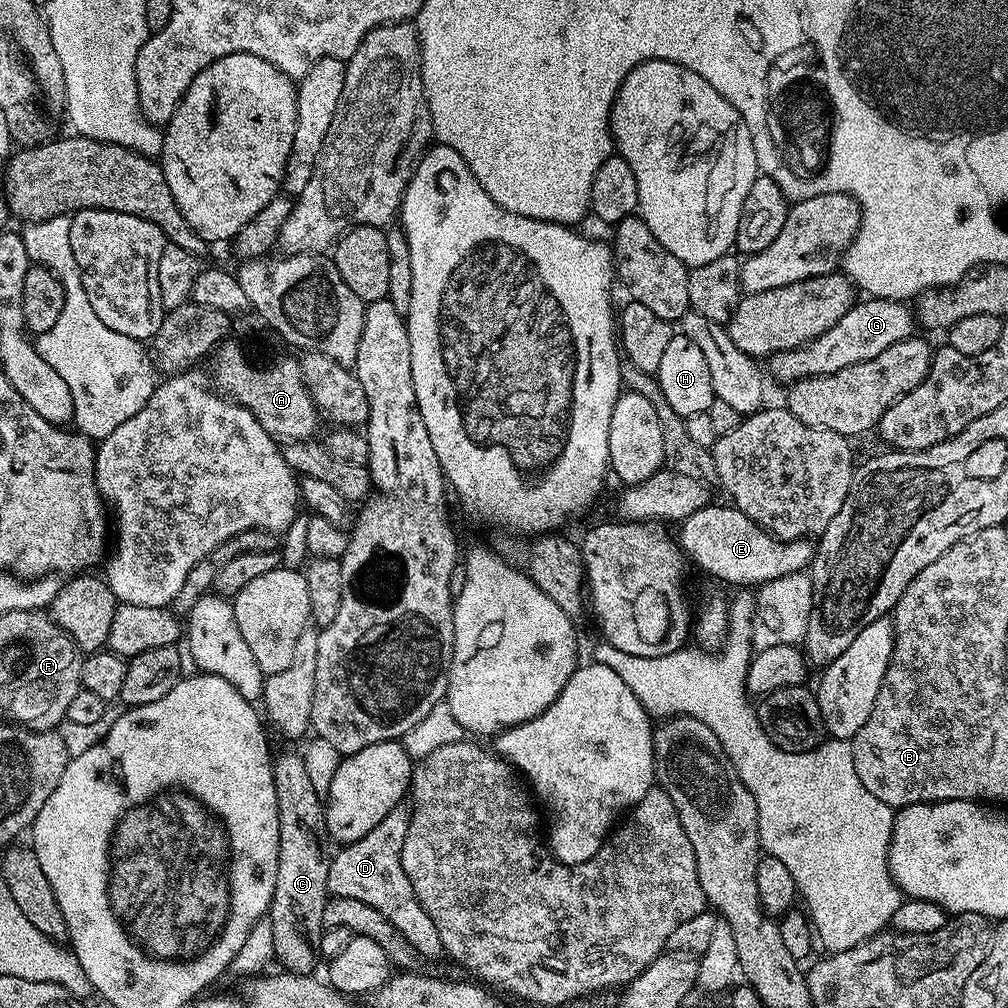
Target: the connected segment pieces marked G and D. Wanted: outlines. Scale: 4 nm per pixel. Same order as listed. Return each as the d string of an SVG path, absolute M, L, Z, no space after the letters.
M861 299L853 304L852 309L837 324L830 326L826 334L814 338L802 348L778 352L771 357L772 376L781 380L784 386L791 386L794 381L807 376L834 374L846 366L878 358L878 354L894 346L894 342L913 339L912 324L914 328L914 312L907 303L899 300Z
M401 806L390 810L390 814L386 814L386 818L382 818L382 822L378 822L378 826L374 826L374 830L370 830L370 834L343 845L339 849L340 852L337 851L330 862L328 890L332 896L354 898L366 906L374 906L374 910L382 913L390 922L390 926L394 926L394 930L398 930L402 934L402 938L406 938L406 942L410 942L410 946L414 946L417 957L424 959L425 956L428 960L436 960L439 956L445 955L442 938L438 938L434 918L430 918L430 914L426 914L422 902L414 894L414 886L410 886L410 878L406 878L406 870L402 870L402 842L406 838L406 830L410 826L411 817L412 813L407 807Z

